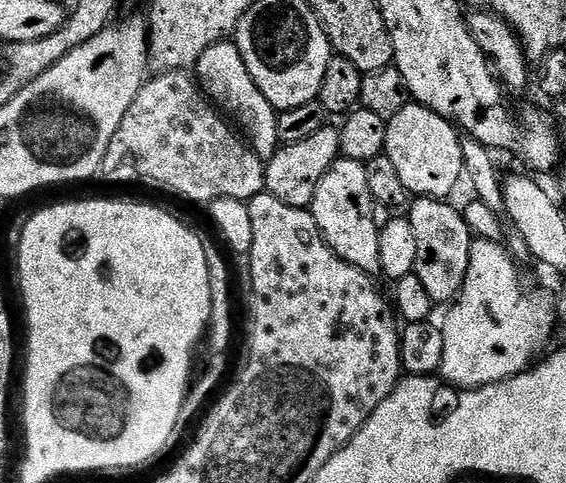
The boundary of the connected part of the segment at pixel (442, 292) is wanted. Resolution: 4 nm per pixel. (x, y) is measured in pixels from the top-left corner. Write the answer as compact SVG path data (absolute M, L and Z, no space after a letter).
M421 196L411 201L406 212L410 226L414 226L418 245L418 258L414 262L415 274L436 306L451 305L459 296L474 239L464 221L463 211L459 207L451 208L450 205L448 200L431 200L429 196Z

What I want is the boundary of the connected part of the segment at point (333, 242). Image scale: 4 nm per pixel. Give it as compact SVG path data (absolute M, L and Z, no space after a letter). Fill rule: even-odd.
M337 158L322 178L322 182L318 182L318 190L314 190L310 211L314 222L318 222L322 238L330 246L330 250L338 254L338 258L350 262L350 266L358 266L366 273L380 272L380 224L378 219L376 220L378 208L370 194L370 185L366 182L366 164Z

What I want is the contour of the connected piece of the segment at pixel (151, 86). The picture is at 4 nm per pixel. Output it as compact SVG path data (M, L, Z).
M184 70L161 71L154 76L145 79L138 98L122 118L122 126L118 126L118 134L110 138L99 175L112 184L145 184L201 206L218 198L247 202L265 191L265 161L222 118L199 83Z

